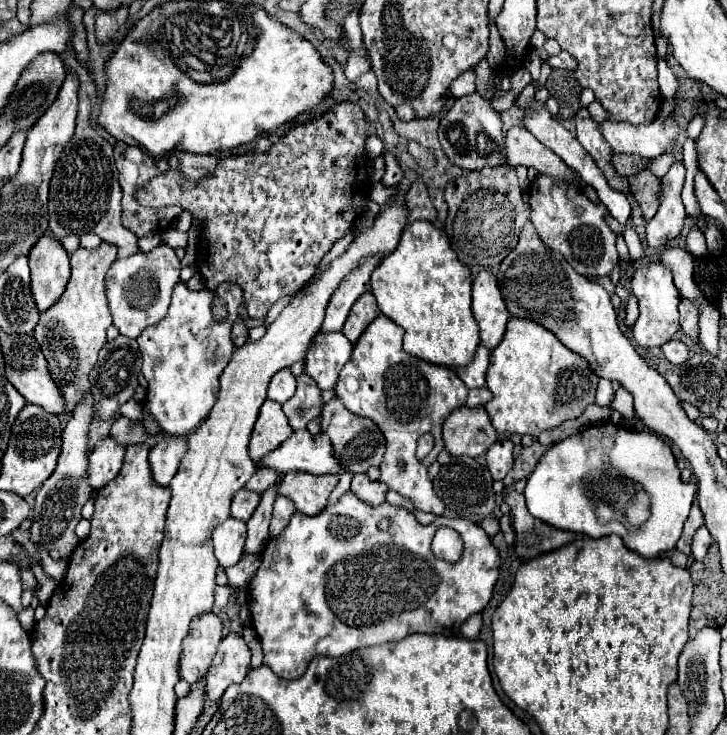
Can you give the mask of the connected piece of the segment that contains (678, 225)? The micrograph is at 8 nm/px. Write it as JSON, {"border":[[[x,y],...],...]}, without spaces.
{"border":[[[675,162],[671,170],[661,180],[661,204],[657,214],[647,222],[645,242],[651,248],[661,248],[669,240],[677,238],[683,230],[683,222],[687,218],[685,206],[681,202],[681,188],[685,180],[683,162]]]}

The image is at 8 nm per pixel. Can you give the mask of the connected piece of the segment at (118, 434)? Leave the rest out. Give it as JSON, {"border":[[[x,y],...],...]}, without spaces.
{"border":[[[119,416],[117,422],[113,424],[111,432],[109,432],[111,438],[115,438],[117,442],[121,444],[141,444],[141,442],[147,442],[149,440],[149,434],[145,430],[145,424],[143,422],[133,422],[125,416]]]}

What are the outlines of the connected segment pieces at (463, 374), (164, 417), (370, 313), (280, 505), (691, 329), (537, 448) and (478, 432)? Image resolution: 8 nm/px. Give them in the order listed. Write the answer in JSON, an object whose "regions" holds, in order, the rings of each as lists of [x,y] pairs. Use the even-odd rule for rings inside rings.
{"regions":[[[[479,346],[473,362],[469,366],[457,368],[457,376],[463,380],[467,388],[483,388],[487,366],[489,366],[489,350],[485,346]]],[[[179,282],[173,290],[167,316],[159,324],[145,328],[137,338],[139,352],[143,356],[143,376],[149,382],[149,412],[159,422],[161,430],[171,436],[189,434],[209,416],[217,400],[219,376],[235,350],[231,342],[231,324],[235,324],[239,318],[243,290],[237,284],[223,282],[215,294],[227,302],[229,318],[225,322],[213,320],[211,290],[203,288],[193,292],[183,282]]],[[[365,292],[359,296],[359,300],[353,304],[347,324],[343,326],[343,334],[349,338],[351,344],[357,342],[357,338],[365,332],[365,328],[379,316],[379,308],[375,302],[375,296],[371,292]]],[[[275,496],[275,504],[273,504],[273,518],[271,518],[271,526],[269,526],[269,534],[277,536],[281,534],[281,530],[287,526],[287,522],[291,520],[295,512],[295,506],[291,500],[287,500],[285,496]]],[[[682,298],[679,304],[680,327],[689,338],[697,340],[699,330],[697,330],[697,306],[691,304],[691,300]]],[[[537,440],[529,446],[529,448],[523,448],[521,456],[515,460],[515,466],[511,468],[511,472],[503,478],[503,484],[505,486],[513,486],[515,482],[519,482],[521,478],[529,478],[531,472],[535,470],[539,458],[549,450],[549,446],[541,446]]],[[[461,406],[459,410],[453,410],[443,424],[443,442],[451,456],[475,458],[485,454],[497,440],[499,434],[493,430],[489,414],[483,406]]]]}

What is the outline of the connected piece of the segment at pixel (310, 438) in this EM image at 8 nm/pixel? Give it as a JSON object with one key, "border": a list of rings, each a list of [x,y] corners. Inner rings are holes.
{"border":[[[297,430],[277,450],[269,452],[263,466],[275,468],[279,474],[291,470],[309,474],[343,474],[345,468],[335,460],[331,452],[331,440],[327,434],[311,434],[309,430]]]}

